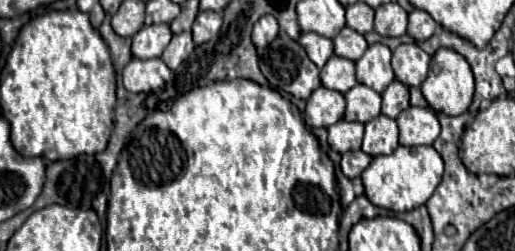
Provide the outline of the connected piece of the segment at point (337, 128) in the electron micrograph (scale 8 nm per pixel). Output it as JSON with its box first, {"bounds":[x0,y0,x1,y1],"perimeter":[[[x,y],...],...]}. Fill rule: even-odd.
{"bounds":[328,119,364,153],"perimeter":[[[340,119],[338,123],[328,127],[328,143],[338,153],[360,149],[362,137],[364,137],[364,125],[360,121],[350,123],[346,119]]]}

